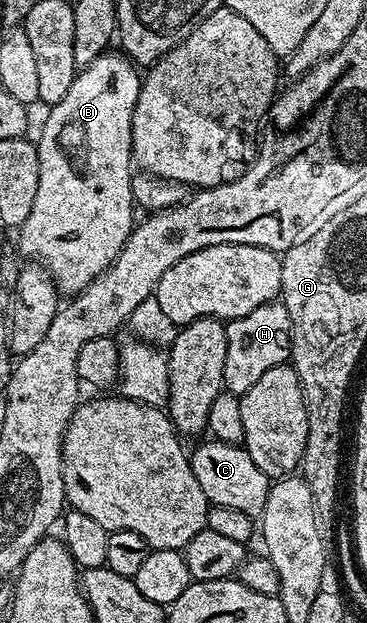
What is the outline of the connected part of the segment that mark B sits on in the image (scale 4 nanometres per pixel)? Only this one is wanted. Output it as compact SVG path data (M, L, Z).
M108 52L97 56L97 60L93 60L93 64L82 67L76 73L73 84L69 87L69 92L63 99L57 100L55 106L50 107L46 111L47 119L43 122L43 127L39 130L39 138L35 142L37 148L37 160L39 161L39 175L37 176L37 196L33 199L33 209L29 212L29 216L18 227L19 234L19 250L23 254L32 254L34 261L38 265L44 267L51 279L55 281L55 289L63 296L74 296L80 294L83 289L93 280L97 280L97 276L101 276L113 264L113 260L117 260L117 256L121 252L121 248L125 248L125 240L129 240L131 231L137 225L137 217L135 218L135 210L137 211L137 203L133 192L131 191L131 176L133 173L133 155L131 153L131 125L133 124L133 112L137 104L137 96L139 95L139 87L141 85L141 74L134 62L122 52Z

